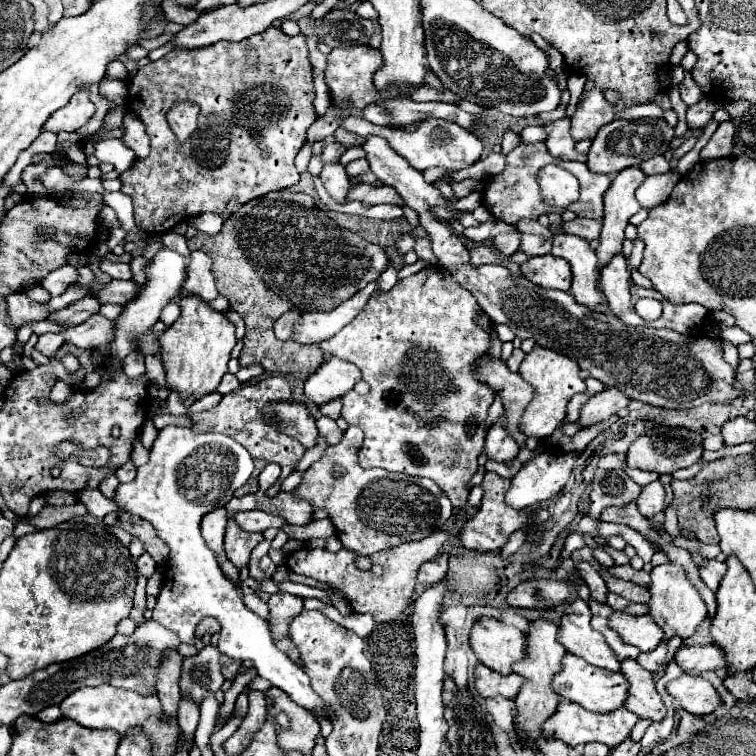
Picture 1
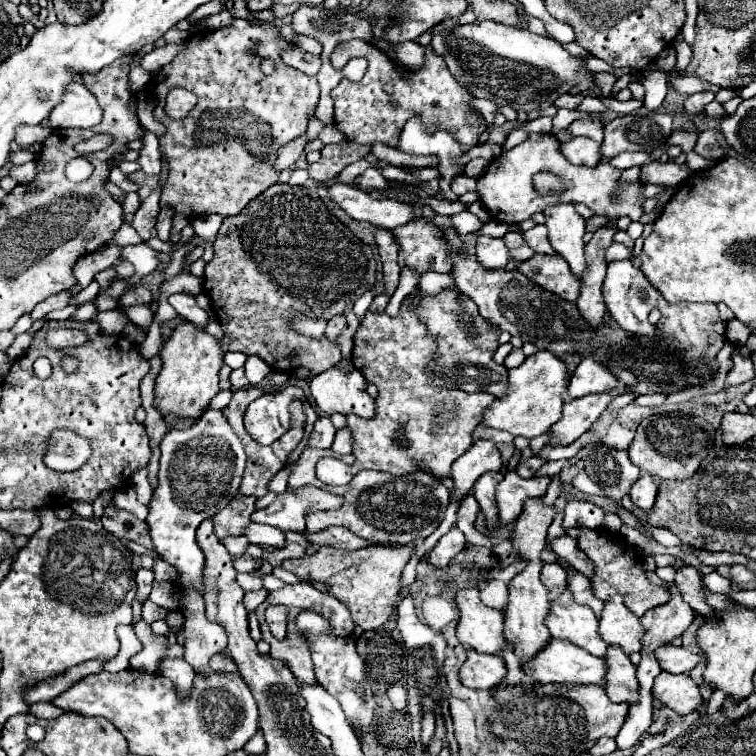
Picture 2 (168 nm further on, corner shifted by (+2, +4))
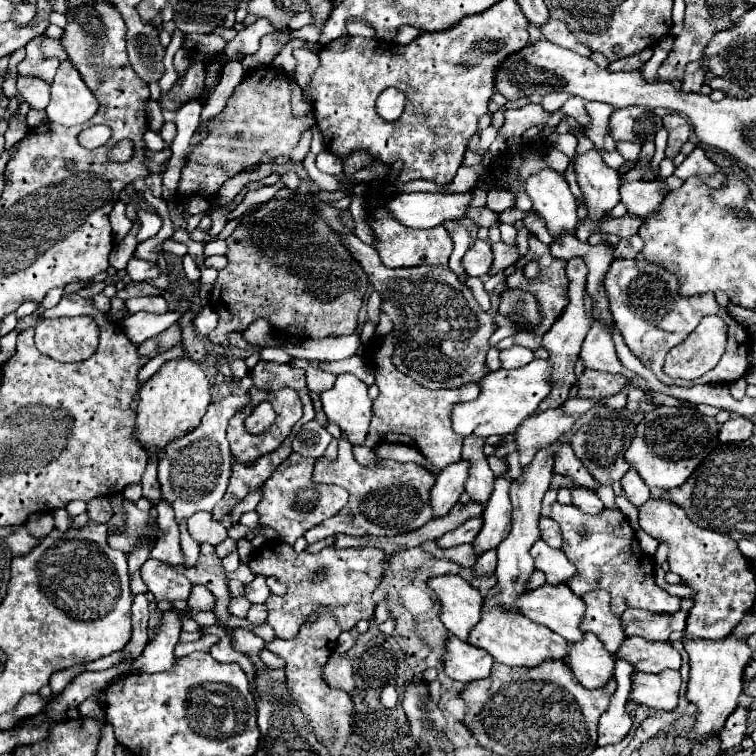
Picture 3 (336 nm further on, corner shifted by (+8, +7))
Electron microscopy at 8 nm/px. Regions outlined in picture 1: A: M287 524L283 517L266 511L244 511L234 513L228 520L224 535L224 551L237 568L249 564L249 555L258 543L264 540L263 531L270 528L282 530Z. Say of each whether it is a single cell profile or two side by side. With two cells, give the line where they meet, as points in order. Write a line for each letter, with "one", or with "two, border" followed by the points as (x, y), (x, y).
A: two, border (231, 518), (242, 528), (250, 532), (257, 531), (260, 533)

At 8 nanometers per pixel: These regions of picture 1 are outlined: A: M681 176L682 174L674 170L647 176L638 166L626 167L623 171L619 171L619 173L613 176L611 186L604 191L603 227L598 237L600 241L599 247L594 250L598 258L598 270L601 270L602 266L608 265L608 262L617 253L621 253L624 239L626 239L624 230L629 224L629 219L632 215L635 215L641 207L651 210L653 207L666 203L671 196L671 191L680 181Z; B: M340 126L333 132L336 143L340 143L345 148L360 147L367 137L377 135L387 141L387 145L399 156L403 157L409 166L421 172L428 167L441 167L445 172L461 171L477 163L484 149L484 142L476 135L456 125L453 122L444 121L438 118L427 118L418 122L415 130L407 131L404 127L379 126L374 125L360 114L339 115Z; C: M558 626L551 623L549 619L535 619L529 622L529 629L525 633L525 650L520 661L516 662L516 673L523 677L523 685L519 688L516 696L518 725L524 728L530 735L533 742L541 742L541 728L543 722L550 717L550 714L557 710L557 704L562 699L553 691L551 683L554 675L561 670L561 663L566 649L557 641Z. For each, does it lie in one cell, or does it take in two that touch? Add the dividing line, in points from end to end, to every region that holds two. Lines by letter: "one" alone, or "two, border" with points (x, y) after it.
A: two, border (648, 176), (634, 192), (636, 201), (641, 206)
B: two, border (340, 126), (353, 132), (365, 138)
C: one

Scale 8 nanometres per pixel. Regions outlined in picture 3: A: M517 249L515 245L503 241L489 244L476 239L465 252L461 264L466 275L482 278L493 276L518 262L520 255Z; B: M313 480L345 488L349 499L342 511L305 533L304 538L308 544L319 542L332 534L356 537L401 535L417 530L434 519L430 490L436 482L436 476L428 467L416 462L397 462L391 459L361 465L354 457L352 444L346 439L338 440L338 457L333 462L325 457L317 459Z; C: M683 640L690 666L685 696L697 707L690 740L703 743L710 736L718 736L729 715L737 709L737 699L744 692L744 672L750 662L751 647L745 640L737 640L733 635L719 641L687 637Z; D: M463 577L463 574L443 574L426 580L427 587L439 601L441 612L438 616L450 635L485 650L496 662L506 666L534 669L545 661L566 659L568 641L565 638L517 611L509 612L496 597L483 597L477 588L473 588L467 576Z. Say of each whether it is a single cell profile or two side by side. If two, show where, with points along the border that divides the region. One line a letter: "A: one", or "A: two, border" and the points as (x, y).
A: two, border (490, 244), (492, 260), (488, 274)
B: one
C: one
D: two, border (483, 597), (481, 616), (470, 630), (466, 638), (467, 640)

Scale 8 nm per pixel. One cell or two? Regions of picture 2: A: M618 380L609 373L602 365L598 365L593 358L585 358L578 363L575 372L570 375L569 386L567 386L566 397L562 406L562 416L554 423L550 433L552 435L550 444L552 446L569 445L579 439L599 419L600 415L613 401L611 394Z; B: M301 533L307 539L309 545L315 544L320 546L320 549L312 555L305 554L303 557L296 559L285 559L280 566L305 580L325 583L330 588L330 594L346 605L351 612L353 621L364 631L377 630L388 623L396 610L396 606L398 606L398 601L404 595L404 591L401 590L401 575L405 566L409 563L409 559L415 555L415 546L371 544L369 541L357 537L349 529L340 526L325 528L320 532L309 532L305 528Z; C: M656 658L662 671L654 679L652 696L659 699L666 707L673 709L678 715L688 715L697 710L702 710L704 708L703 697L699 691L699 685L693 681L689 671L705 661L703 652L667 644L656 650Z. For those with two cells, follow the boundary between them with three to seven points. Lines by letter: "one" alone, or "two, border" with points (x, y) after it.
A: two, border (609, 392), (594, 392), (577, 398), (566, 398)
B: two, border (372, 544), (353, 549), (338, 548), (331, 545), (320, 546)
C: two, border (662, 671), (686, 672), (688, 674)

